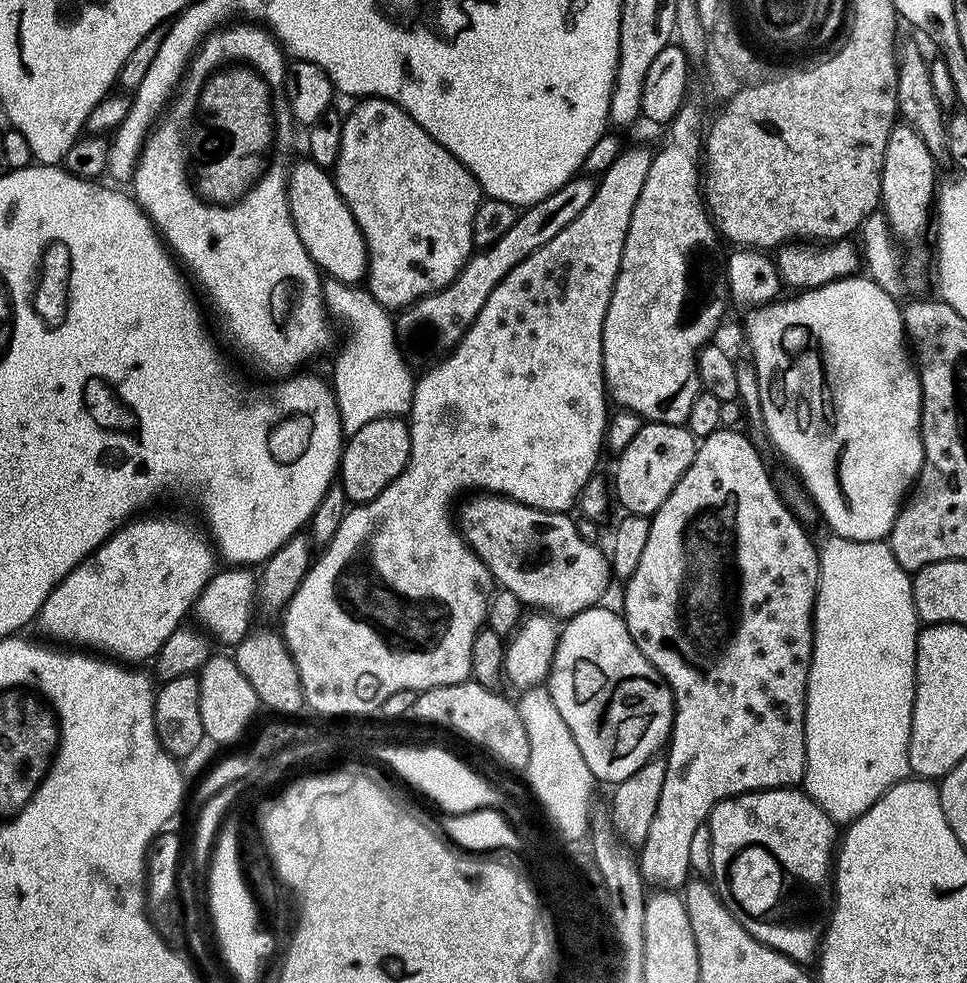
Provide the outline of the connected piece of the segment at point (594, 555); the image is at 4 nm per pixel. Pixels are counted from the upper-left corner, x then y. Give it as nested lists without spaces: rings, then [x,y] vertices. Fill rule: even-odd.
[[[476,494],[458,512],[458,527],[464,539],[496,577],[497,583],[506,591],[512,591],[524,606],[533,604],[533,609],[547,610],[553,617],[571,618],[587,608],[597,607],[608,588],[610,560],[599,543],[588,539],[583,531],[576,529],[571,515],[562,512],[547,512],[541,508],[531,508],[529,504],[519,504],[506,496]]]

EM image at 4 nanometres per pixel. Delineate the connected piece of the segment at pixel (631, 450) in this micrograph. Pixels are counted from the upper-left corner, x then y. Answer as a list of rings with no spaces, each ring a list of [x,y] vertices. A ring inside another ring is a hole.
[[[645,423],[643,428],[638,430],[638,434],[634,436],[634,440],[626,446],[623,452],[619,453],[617,459],[620,461],[616,464],[616,490],[614,486],[614,494],[615,497],[617,494],[620,498],[620,502],[625,508],[624,512],[649,518],[655,516],[656,511],[662,506],[662,502],[666,502],[666,498],[670,498],[674,486],[678,486],[682,474],[686,474],[686,470],[690,470],[696,457],[697,447],[698,440],[687,427],[679,424]]]

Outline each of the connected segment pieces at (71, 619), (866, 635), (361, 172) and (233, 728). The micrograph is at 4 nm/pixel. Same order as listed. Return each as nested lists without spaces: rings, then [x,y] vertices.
[[[143,516],[127,521],[46,598],[40,607],[38,625],[49,641],[80,650],[95,650],[117,662],[136,666],[141,663],[139,660],[151,661],[166,638],[185,623],[184,615],[193,611],[196,600],[217,571],[217,553],[209,537],[194,525],[172,516]]]
[[[829,535],[827,539],[824,548],[822,544],[819,549],[820,593],[816,599],[815,648],[813,649],[812,669],[808,676],[808,698],[804,715],[808,765],[804,771],[802,788],[815,804],[822,806],[822,810],[831,820],[854,822],[870,806],[874,806],[882,798],[884,792],[889,792],[895,784],[899,784],[909,775],[908,745],[912,742],[912,711],[916,701],[916,637],[920,635],[922,625],[916,615],[916,607],[912,597],[912,576],[897,562],[887,543],[878,540],[874,542],[844,540],[842,537],[834,535]]]
[[[369,96],[361,99],[352,108],[352,113],[345,118],[344,124],[339,125],[340,129],[340,152],[337,154],[334,165],[334,179],[336,188],[342,194],[348,209],[354,214],[356,225],[364,236],[364,244],[368,248],[368,270],[366,273],[366,287],[372,293],[372,297],[386,309],[403,310],[419,301],[421,298],[427,298],[434,292],[441,291],[448,287],[449,284],[456,283],[456,277],[464,271],[470,257],[474,252],[474,229],[476,226],[476,212],[480,209],[482,203],[482,193],[480,184],[470,174],[470,170],[450,150],[443,148],[406,110],[402,110],[394,102],[382,99],[381,96]]]
[[[212,655],[198,673],[201,692],[202,726],[205,737],[216,744],[232,744],[244,736],[244,731],[252,724],[256,711],[262,705],[254,686],[246,680],[246,674],[236,665],[231,655]]]

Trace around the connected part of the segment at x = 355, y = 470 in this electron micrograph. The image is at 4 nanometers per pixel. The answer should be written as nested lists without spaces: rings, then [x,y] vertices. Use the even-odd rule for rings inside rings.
[[[383,416],[374,422],[366,422],[366,426],[347,437],[340,459],[338,484],[344,488],[347,499],[353,505],[364,504],[378,498],[378,494],[382,494],[382,490],[386,490],[386,486],[402,474],[411,456],[412,430],[407,419]]]

